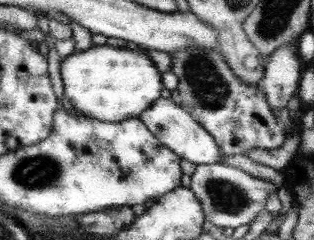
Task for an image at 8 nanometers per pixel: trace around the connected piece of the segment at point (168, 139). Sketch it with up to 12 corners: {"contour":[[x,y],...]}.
{"contour":[[157,97],[139,118],[161,145],[197,165],[221,150],[171,98]]}

